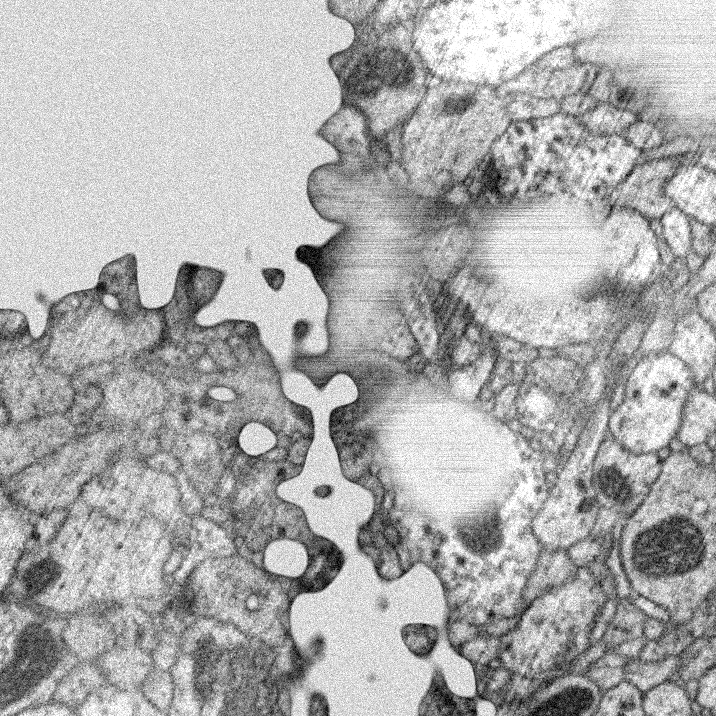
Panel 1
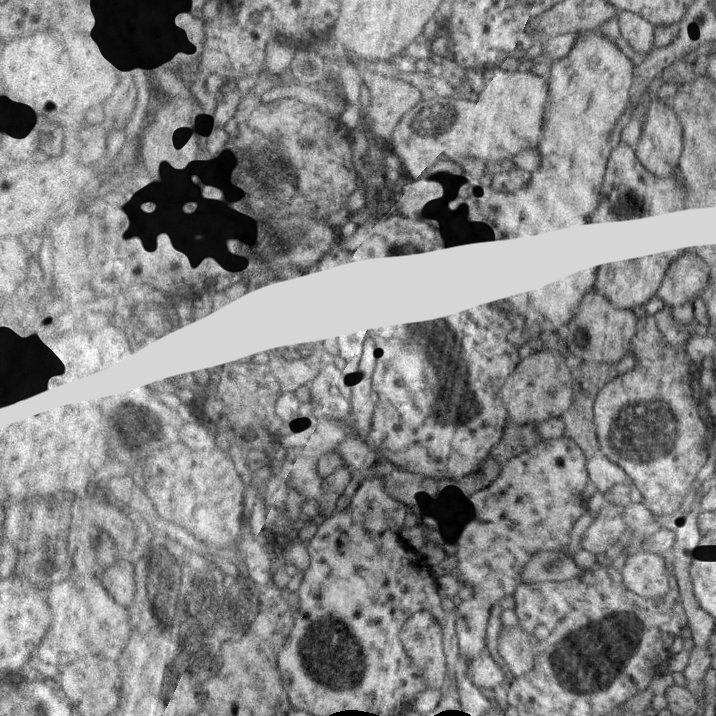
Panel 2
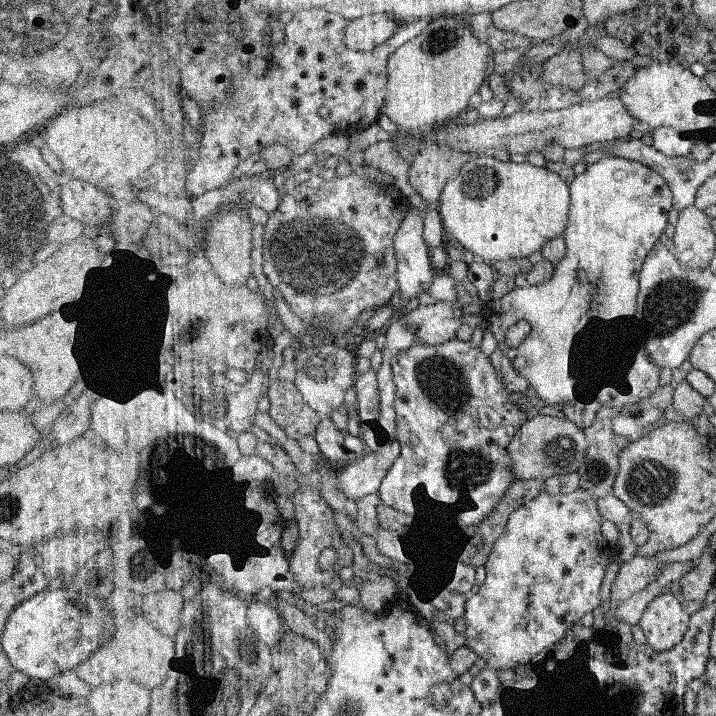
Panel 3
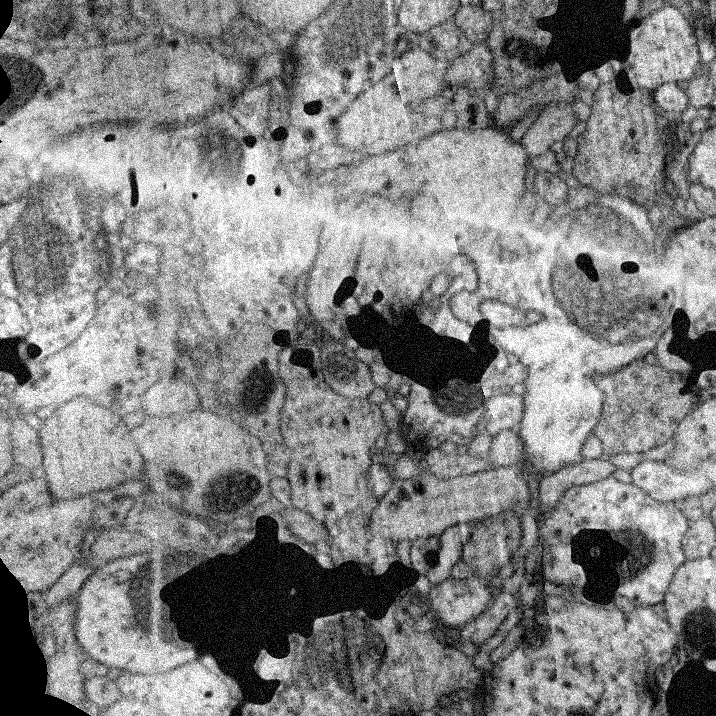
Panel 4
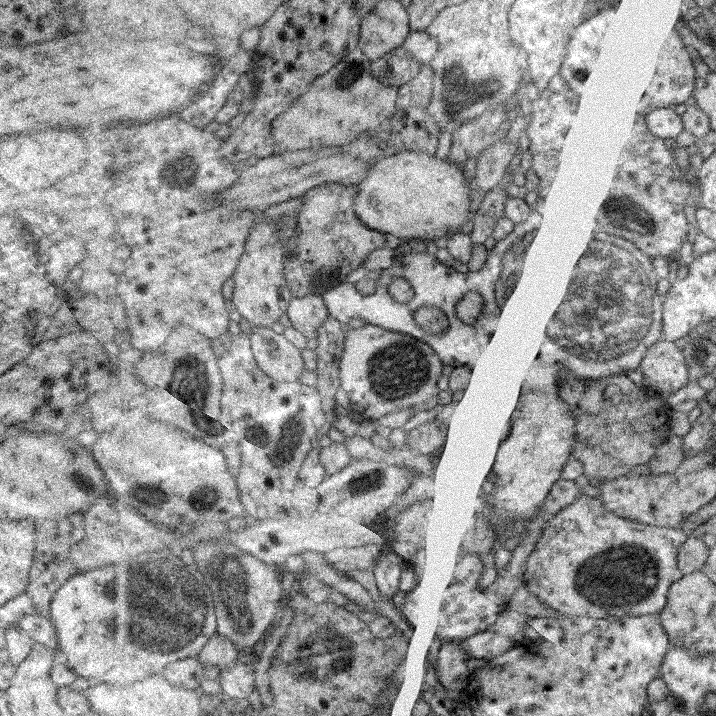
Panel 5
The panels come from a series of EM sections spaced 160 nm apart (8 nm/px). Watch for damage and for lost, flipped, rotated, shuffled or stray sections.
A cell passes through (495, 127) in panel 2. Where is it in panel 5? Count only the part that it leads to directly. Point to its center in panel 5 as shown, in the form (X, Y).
(415, 196)

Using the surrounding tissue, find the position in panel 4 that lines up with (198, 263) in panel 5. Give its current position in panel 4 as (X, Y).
(267, 277)

